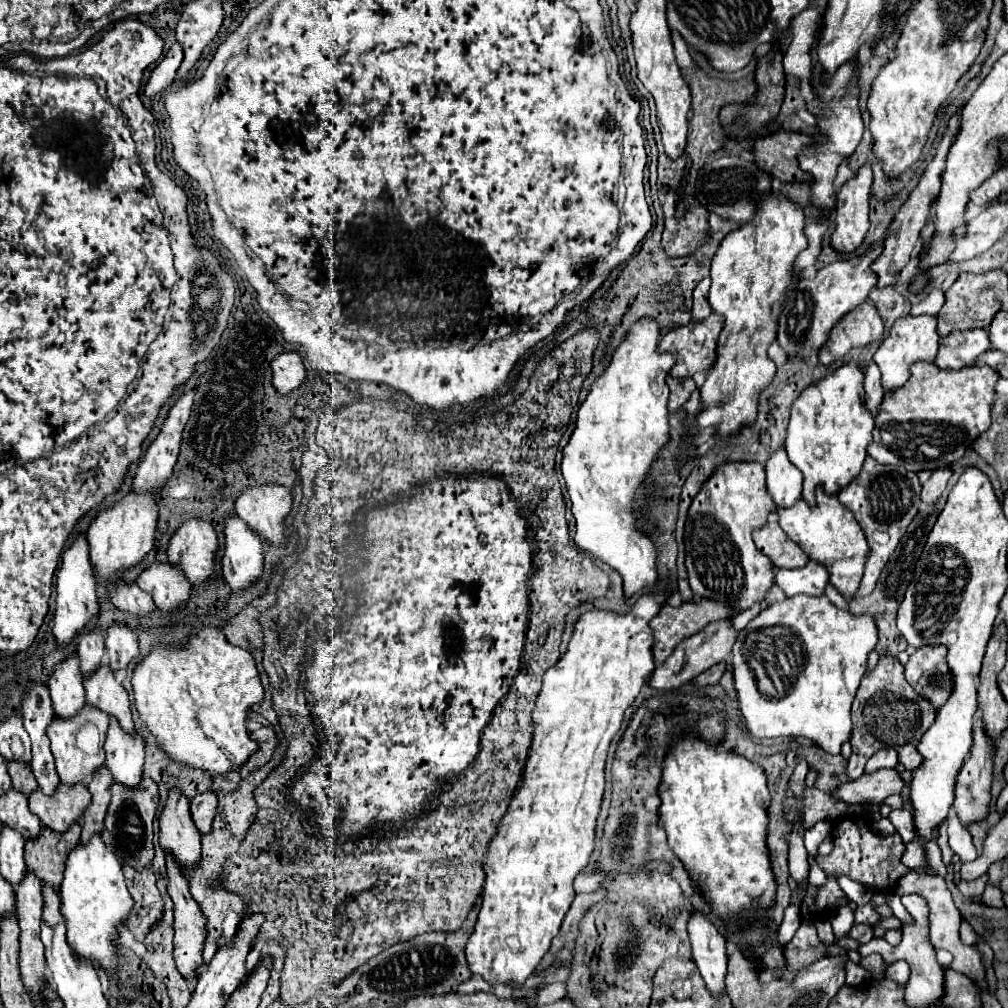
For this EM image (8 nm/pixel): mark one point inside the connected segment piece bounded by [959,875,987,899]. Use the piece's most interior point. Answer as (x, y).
(974, 889)

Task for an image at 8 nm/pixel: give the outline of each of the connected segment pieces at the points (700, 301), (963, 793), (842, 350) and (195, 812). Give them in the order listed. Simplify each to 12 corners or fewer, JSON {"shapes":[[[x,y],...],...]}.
{"shapes":[[[705,277],[693,291],[693,321],[711,315],[707,301],[711,279]],[[977,719],[953,807],[963,827],[989,815],[993,747]],[[871,303],[847,313],[819,353],[823,365],[853,347],[881,339],[883,321]],[[217,795],[191,801],[191,817],[201,833],[211,833]]]}

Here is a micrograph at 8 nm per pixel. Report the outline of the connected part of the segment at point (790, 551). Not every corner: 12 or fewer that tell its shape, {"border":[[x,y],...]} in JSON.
{"border":[[775,515],[753,541],[779,569],[801,569],[807,553]]}

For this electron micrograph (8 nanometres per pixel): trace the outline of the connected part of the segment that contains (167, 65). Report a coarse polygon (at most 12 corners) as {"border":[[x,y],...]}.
{"border":[[173,43],[151,71],[147,97],[163,93],[183,61],[183,47]]}

